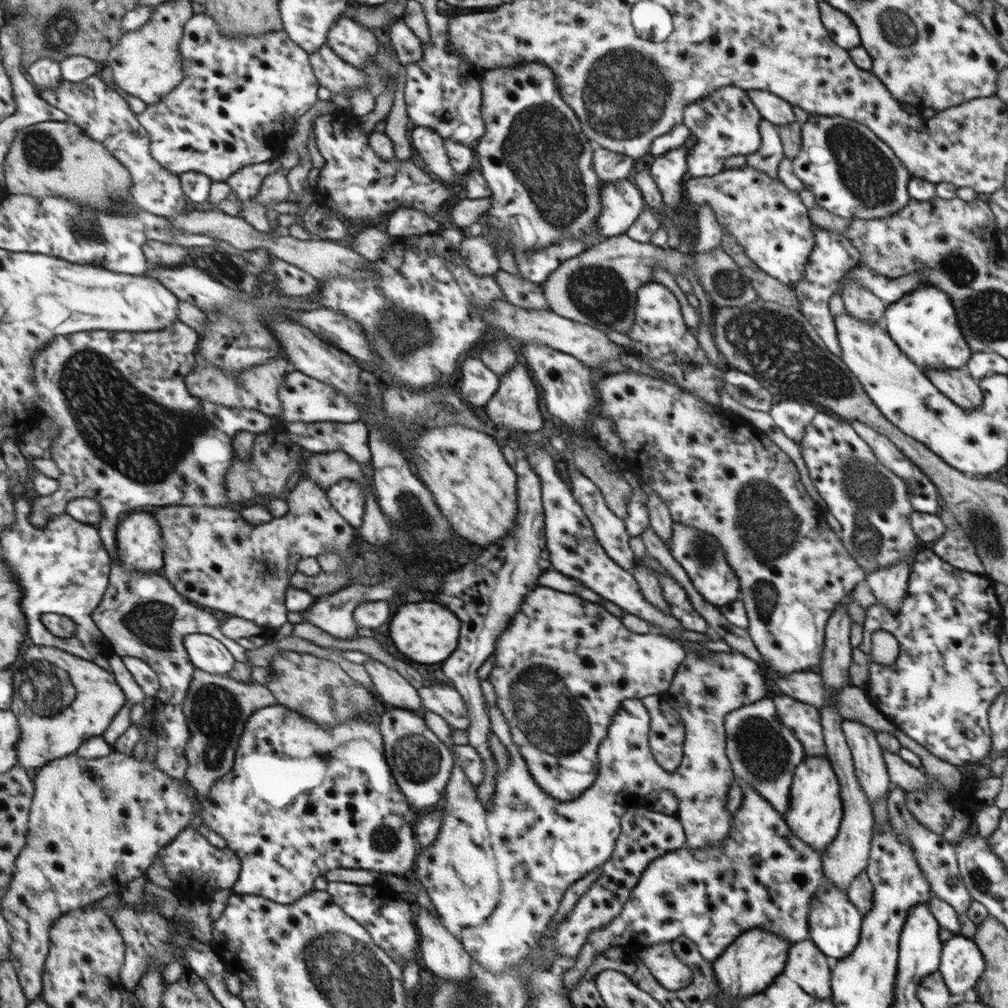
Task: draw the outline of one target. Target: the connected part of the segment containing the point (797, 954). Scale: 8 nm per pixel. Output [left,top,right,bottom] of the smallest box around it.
[783,938,832,1001]

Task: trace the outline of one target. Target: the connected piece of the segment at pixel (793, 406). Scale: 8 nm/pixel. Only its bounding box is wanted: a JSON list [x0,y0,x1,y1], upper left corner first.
[768,399,817,444]

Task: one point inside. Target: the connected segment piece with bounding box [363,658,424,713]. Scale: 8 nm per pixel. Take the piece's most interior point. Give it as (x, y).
(395, 690)

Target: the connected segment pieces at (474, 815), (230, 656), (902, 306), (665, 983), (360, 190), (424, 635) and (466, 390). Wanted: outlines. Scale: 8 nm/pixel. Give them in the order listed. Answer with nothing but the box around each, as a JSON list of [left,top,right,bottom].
[[416,764,502,937],[187,634,236,675],[882,287,971,373],[640,942,692,991],[313,108,453,222],[390,602,462,665],[458,355,501,409]]

